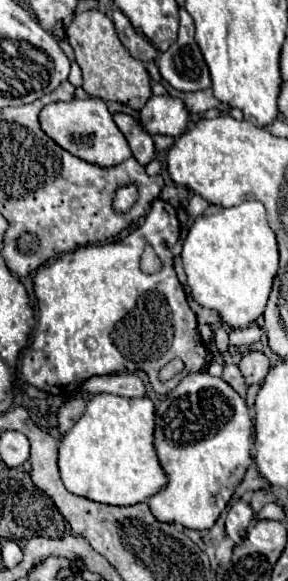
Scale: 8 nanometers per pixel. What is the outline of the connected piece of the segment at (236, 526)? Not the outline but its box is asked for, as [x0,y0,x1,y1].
[225,498,253,544]

